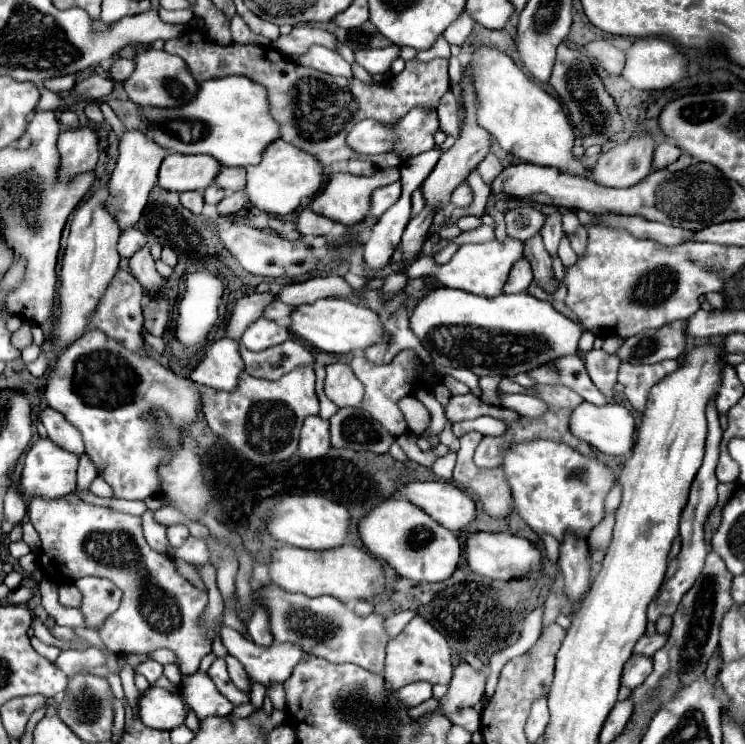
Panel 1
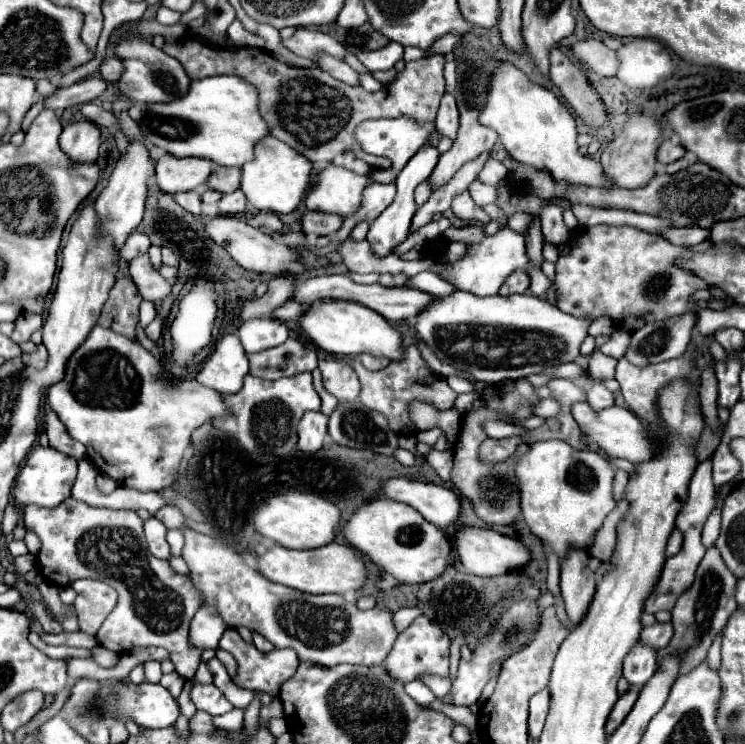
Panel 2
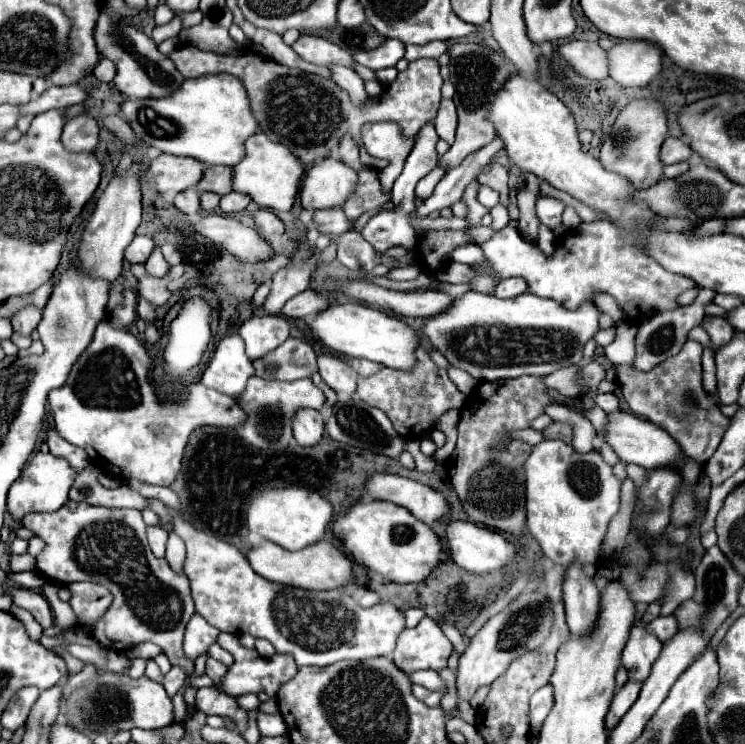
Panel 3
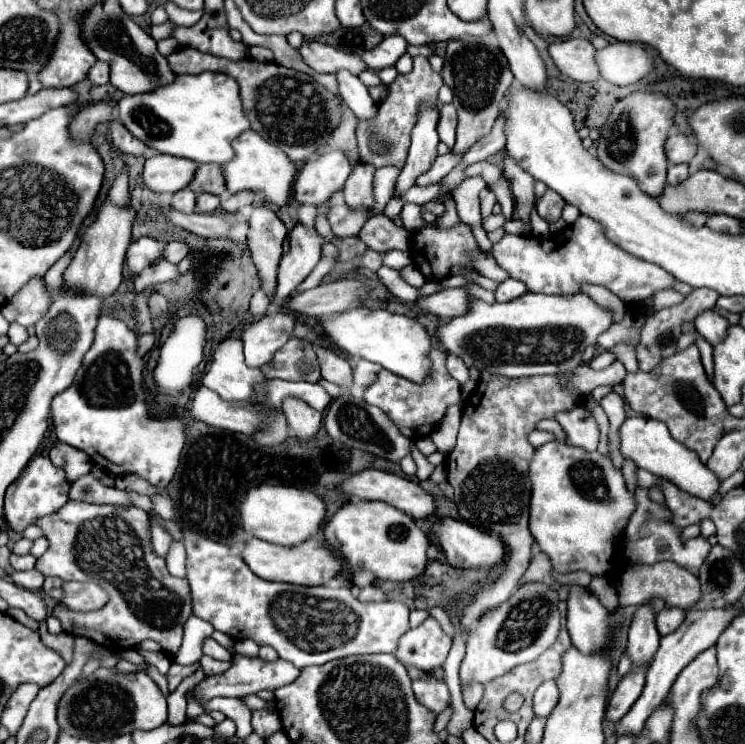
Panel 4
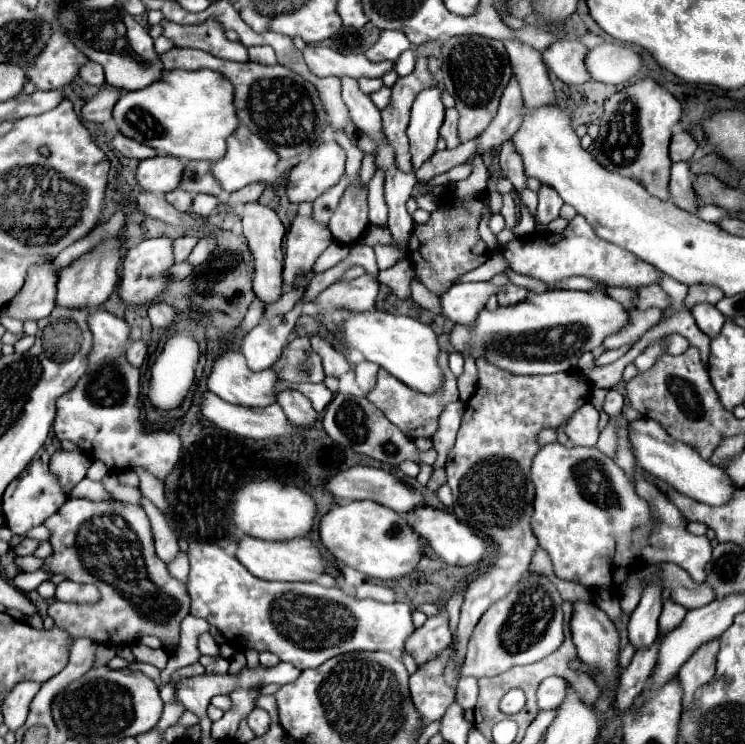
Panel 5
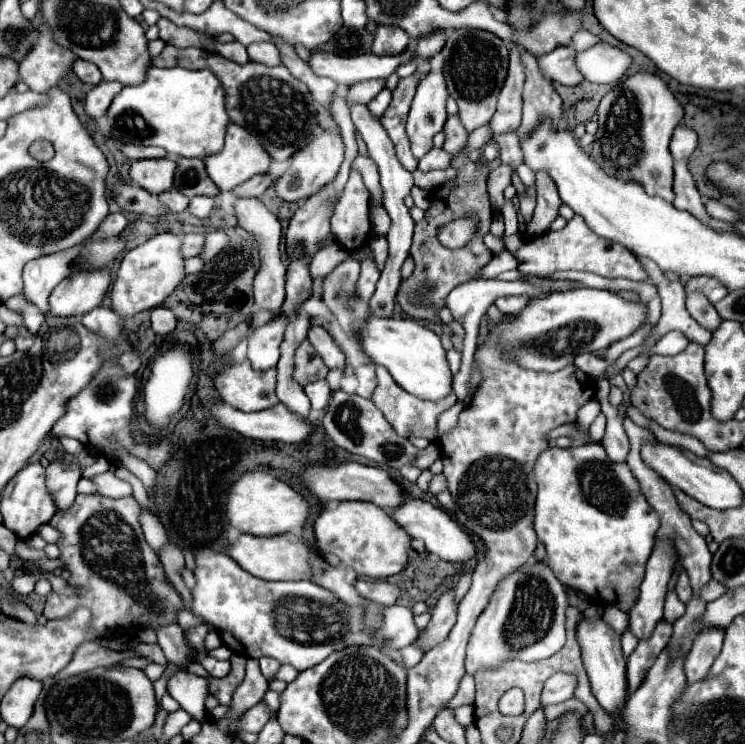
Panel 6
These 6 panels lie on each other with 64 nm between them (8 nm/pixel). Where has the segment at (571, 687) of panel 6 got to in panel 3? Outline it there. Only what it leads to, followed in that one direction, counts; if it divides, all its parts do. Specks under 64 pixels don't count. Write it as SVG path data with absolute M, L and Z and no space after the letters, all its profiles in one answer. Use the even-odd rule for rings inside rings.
M546 684L530 700L530 724L540 728L544 718L552 710L552 704L554 704L554 688L552 684Z

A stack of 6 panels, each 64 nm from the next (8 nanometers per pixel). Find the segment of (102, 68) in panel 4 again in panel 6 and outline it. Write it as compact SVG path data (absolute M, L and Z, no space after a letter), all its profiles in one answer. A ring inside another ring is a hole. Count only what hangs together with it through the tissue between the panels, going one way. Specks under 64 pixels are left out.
M74 60L72 72L86 84L98 84L102 80L100 70L92 62L86 62L86 60Z

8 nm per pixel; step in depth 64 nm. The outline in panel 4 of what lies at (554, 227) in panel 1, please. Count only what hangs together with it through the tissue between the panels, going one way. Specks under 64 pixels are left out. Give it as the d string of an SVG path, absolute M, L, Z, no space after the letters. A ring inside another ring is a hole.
M546 190L544 196L538 198L536 208L538 208L540 218L544 218L546 222L556 222L560 218L560 214L562 214L564 200L560 200L560 194L556 194L552 190Z

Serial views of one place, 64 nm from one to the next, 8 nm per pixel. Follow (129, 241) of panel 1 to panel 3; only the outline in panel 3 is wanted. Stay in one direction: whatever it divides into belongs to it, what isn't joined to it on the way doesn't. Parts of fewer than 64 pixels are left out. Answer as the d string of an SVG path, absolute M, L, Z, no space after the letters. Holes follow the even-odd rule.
M136 236L132 240L132 244L126 248L124 258L128 262L132 262L132 264L144 264L150 258L150 254L154 252L154 248L158 248L158 246L154 244L152 238L148 238L148 236Z

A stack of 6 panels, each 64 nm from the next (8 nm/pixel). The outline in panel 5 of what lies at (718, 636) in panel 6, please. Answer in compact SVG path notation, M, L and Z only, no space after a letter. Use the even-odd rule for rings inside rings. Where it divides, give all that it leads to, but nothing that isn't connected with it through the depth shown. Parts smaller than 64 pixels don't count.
M714 638L708 644L702 644L680 668L678 676L680 676L680 684L684 690L684 706L692 702L694 690L702 684L708 684L708 680L712 680L714 676L714 668L716 668L716 654L720 648L720 640Z

